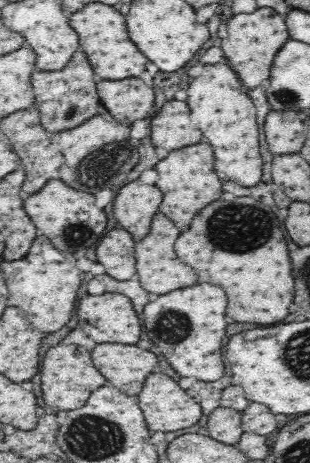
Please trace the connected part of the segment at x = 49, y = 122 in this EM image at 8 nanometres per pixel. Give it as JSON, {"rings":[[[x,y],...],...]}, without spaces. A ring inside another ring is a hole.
{"rings":[[[78,51],[62,71],[38,71],[37,69],[31,81],[36,93],[34,107],[39,111],[41,125],[47,129],[48,133],[78,127],[86,119],[106,111],[96,93],[96,85],[100,83],[100,79],[92,73],[90,63],[82,51]]]}

